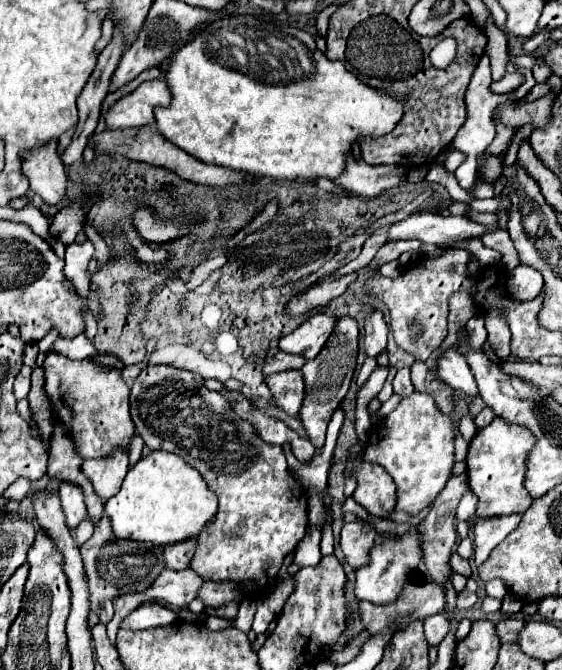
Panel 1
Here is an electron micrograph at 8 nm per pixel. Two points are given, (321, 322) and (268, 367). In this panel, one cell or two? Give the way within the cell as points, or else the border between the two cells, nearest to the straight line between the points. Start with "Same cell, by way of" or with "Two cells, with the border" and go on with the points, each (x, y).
Two cells, with the border (280, 350), (288, 353), (303, 355), (304, 359), (307, 360)

